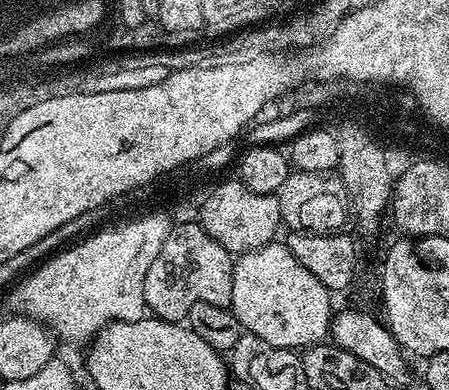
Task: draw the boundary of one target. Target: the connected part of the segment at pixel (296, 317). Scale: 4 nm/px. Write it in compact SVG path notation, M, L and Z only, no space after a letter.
M278 243L237 257L232 268L230 308L247 333L272 347L302 350L319 345L331 329L331 291L295 260L285 243Z

